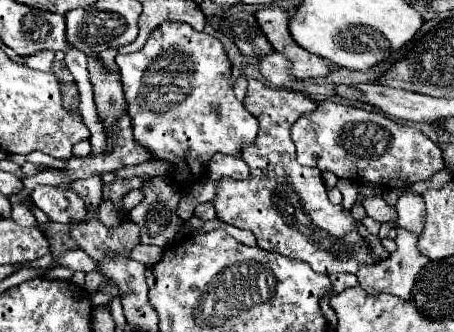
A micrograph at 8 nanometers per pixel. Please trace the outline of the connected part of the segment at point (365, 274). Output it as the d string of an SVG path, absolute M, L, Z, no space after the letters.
M396 228L398 236L398 250L390 254L388 260L382 260L378 264L362 264L362 268L356 272L360 286L374 294L392 294L400 296L404 300L412 298L412 286L418 278L418 272L428 264L428 258L422 256L416 248L418 238L410 234L404 228Z

